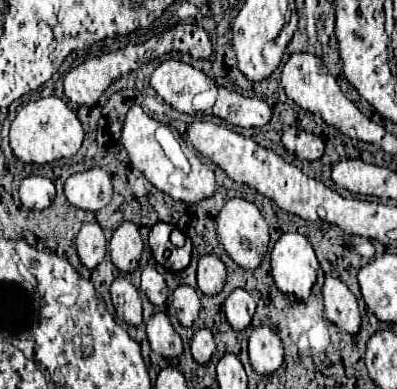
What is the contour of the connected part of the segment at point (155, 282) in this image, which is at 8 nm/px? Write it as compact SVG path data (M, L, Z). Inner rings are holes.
M147 266L141 274L141 290L147 294L147 298L153 302L153 304L165 304L167 300L167 284L163 280L163 276L153 268L153 266Z

